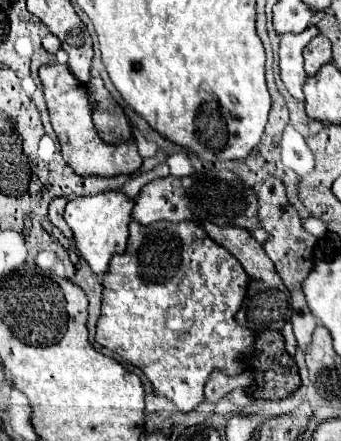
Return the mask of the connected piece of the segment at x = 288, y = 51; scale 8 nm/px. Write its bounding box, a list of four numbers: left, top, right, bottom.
[279,25,319,101]

